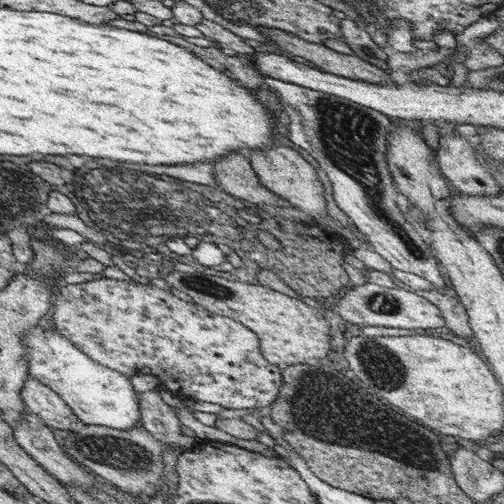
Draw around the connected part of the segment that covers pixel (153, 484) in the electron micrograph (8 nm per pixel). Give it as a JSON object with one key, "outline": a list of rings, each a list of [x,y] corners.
{"outline":[[[141,420],[132,429],[126,430],[85,425],[79,432],[68,431],[63,447],[71,459],[118,489],[148,498],[160,488],[160,478],[164,475],[165,467],[162,443],[144,427]]]}

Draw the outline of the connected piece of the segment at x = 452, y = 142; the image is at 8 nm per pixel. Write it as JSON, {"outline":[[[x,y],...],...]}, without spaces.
{"outline":[[[436,120],[431,124],[438,127],[440,133],[437,158],[440,162],[440,168],[442,168],[442,174],[448,180],[452,180],[452,184],[456,188],[460,188],[462,192],[468,192],[468,194],[496,194],[496,192],[500,192],[492,172],[486,168],[486,165],[482,166],[482,163],[476,159],[476,149],[474,149],[476,148],[476,140],[458,134],[458,125],[454,123]]]}

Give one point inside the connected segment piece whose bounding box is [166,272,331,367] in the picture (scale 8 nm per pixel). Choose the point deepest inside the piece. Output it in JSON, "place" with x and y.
{"place":[290,332]}

